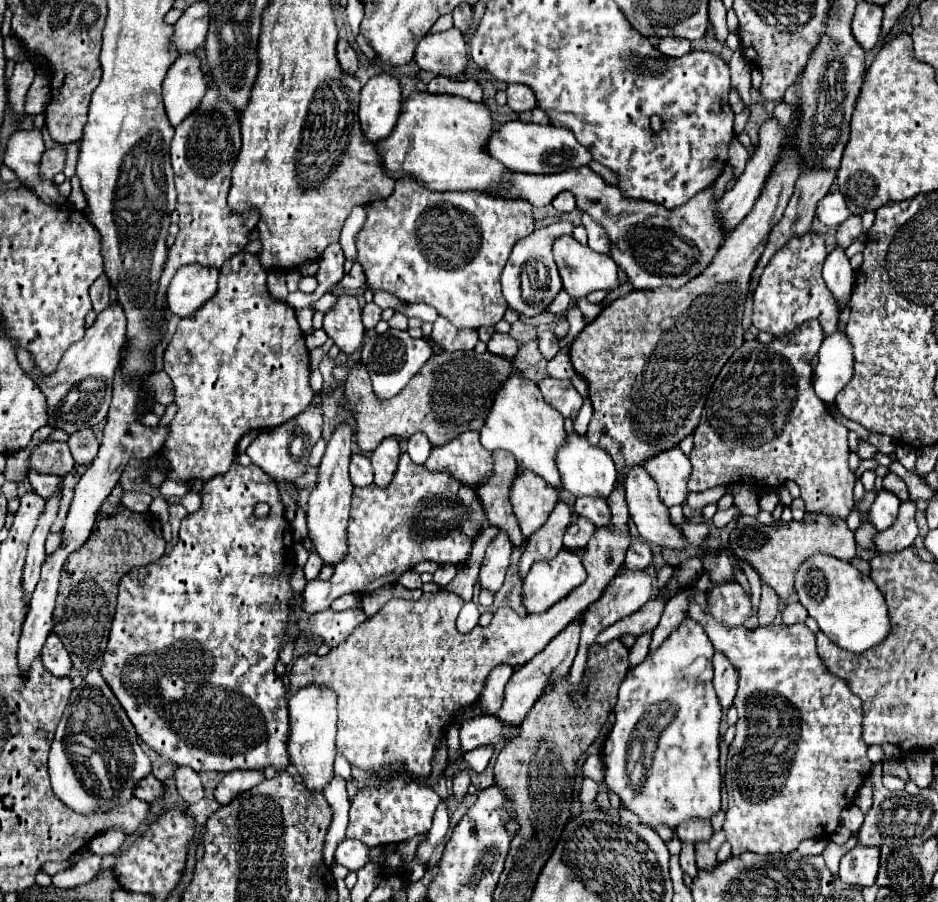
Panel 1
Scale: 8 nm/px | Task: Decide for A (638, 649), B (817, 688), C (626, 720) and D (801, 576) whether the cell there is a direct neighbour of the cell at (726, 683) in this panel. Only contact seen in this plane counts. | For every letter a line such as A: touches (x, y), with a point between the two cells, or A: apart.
A: apart
B: touches (736, 671)
C: touches (713, 683)
D: apart

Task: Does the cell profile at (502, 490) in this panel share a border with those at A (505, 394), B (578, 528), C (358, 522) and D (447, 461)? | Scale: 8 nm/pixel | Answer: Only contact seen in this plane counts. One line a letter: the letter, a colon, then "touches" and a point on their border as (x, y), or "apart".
A: touches (507, 452)
B: apart
C: touches (483, 507)
D: touches (490, 476)

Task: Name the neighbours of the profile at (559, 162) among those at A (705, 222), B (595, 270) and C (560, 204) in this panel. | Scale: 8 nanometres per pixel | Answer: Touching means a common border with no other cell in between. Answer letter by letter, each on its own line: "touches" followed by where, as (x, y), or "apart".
A: touches (545, 173)
B: apart
C: apart

